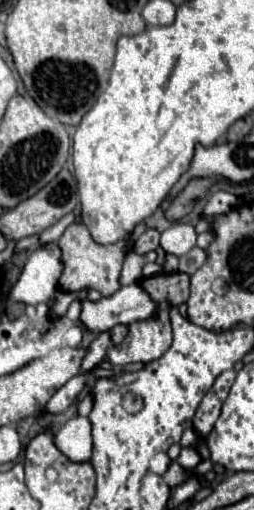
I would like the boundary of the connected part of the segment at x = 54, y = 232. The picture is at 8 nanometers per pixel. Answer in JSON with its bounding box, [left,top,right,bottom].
[39,213,75,245]

